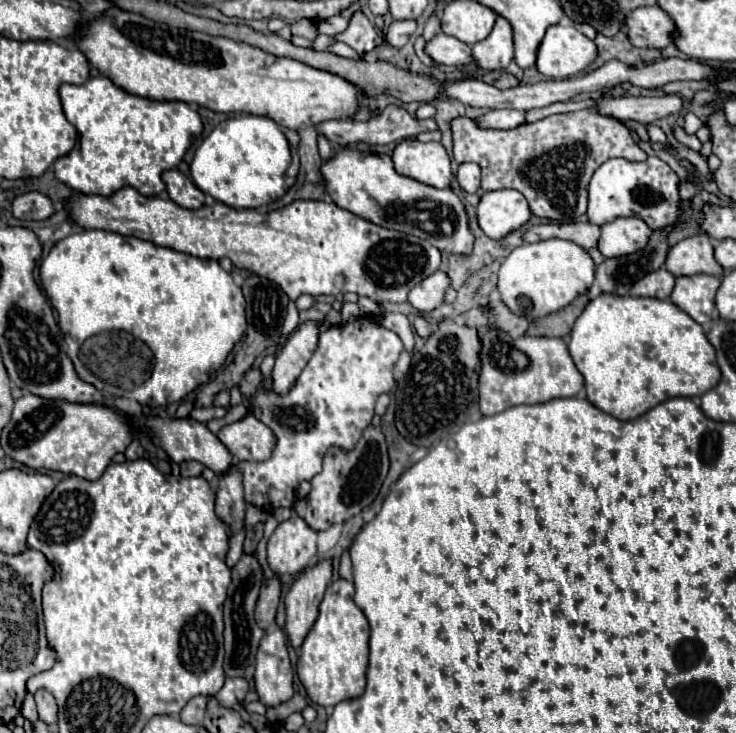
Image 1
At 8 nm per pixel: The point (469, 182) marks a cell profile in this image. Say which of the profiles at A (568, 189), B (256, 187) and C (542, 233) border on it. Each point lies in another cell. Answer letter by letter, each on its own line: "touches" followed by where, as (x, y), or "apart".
A: touches (477, 165)
B: apart
C: apart

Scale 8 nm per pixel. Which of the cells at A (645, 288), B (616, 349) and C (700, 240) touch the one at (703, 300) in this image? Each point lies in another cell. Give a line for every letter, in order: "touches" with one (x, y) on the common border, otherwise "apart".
A: touches (673, 288)
B: touches (686, 313)
C: touches (700, 273)

